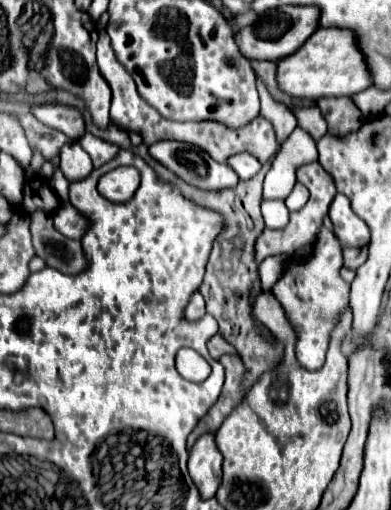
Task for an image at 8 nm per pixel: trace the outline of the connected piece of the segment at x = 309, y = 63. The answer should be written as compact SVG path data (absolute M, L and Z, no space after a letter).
M337 27L317 29L293 55L279 59L275 77L279 91L287 93L293 99L309 99L309 101L317 101L321 97L355 95L371 87L365 59L357 51L355 35L349 33L347 29Z

